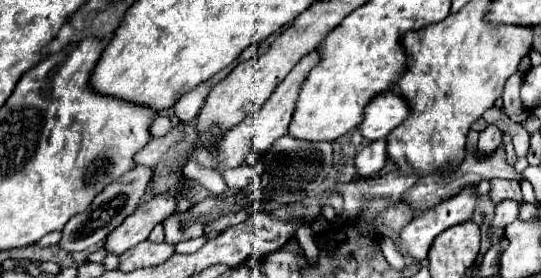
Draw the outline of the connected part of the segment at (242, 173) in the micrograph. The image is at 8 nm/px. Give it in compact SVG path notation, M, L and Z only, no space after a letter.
M243 165L243 167L237 167L235 171L225 171L223 173L227 185L235 187L235 189L249 185L249 175L251 175L251 167L249 165Z

